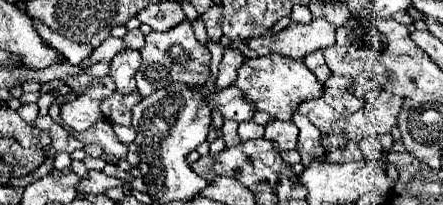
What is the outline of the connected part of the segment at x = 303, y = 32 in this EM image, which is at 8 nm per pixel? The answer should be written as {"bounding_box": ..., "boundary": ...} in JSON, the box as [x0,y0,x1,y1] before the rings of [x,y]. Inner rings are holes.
{"bounding_box":[246,18,336,60],"boundary":[[[312,18],[310,24],[292,22],[290,26],[286,26],[276,34],[252,38],[246,42],[246,46],[254,50],[258,56],[276,52],[276,54],[302,60],[304,56],[308,56],[318,48],[334,46],[336,42],[334,36],[336,36],[336,28],[330,26],[330,22],[326,22],[324,18]]]}

